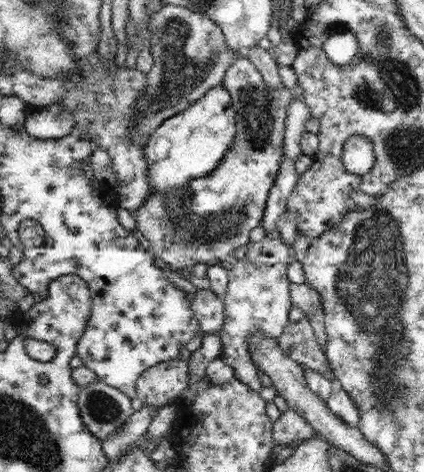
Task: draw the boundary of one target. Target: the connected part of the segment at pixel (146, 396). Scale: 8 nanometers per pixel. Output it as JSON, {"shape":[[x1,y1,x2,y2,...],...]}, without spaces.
{"shape":[[165,362,144,371,137,383,137,397,143,404,171,404,188,385,188,363]]}

